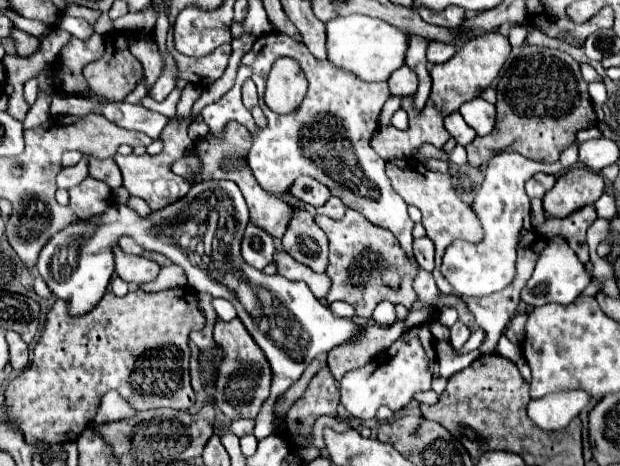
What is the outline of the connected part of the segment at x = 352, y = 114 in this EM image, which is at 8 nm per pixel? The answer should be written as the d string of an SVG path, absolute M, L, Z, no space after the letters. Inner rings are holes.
M272 32L256 38L252 50L244 54L240 62L236 84L218 102L208 104L200 116L210 126L212 134L220 134L230 120L236 120L248 128L252 134L248 166L266 192L282 194L298 176L316 178L328 186L332 196L338 196L348 208L356 208L372 224L388 228L398 238L408 260L416 264L412 249L414 222L408 216L408 205L390 186L390 180L384 172L386 160L382 160L370 146L370 140L378 130L378 114L388 98L390 90L386 82L364 82L352 72L344 72L342 68L334 66L330 60L316 60L302 42L280 32ZM278 56L296 58L308 74L308 94L290 114L276 114L264 104L266 78ZM246 78L252 78L258 86L260 106L268 118L264 128L256 126L250 112L242 108L240 86Z

